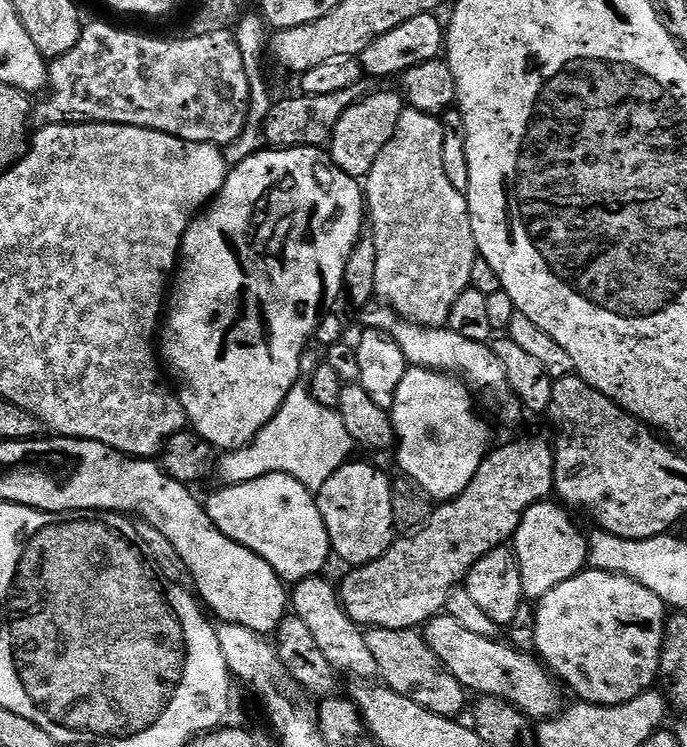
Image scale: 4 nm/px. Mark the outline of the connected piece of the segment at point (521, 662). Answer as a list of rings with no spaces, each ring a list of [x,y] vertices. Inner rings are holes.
[[[446,614],[432,617],[427,624],[423,625],[422,631],[424,641],[430,646],[430,650],[438,654],[438,662],[442,662],[442,666],[446,666],[446,670],[450,670],[450,674],[454,674],[454,678],[458,678],[458,682],[469,693],[476,692],[477,697],[493,696],[510,702],[510,706],[514,706],[532,722],[543,722],[555,717],[561,711],[562,703],[560,704],[560,692],[556,689],[557,681],[551,671],[531,651],[519,652],[518,649],[503,644],[503,639],[474,634]]]

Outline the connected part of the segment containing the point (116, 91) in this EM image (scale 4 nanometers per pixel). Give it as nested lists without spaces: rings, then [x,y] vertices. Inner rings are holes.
[[[89,23],[78,38],[78,46],[49,63],[46,95],[40,98],[45,100],[37,99],[34,104],[35,123],[37,120],[40,126],[69,122],[125,124],[170,134],[186,142],[232,144],[248,116],[248,84],[235,35],[222,29],[202,37],[181,36],[181,40],[163,40],[160,36],[127,32],[112,24]]]

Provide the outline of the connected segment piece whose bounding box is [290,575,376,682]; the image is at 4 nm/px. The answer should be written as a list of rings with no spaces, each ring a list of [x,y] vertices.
[[[319,575],[308,576],[299,581],[290,592],[291,611],[298,618],[302,618],[302,622],[306,622],[314,643],[318,645],[318,650],[322,650],[322,655],[326,662],[330,662],[333,670],[341,677],[357,676],[355,678],[357,681],[367,681],[376,676],[376,663],[374,654],[370,654],[370,646],[366,646],[364,641],[365,629],[354,623],[350,614],[346,614],[337,585],[324,579],[323,575]]]

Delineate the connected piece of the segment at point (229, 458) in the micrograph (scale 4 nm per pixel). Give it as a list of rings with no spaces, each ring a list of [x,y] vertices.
[[[297,386],[290,390],[290,394],[286,394],[282,406],[274,414],[274,418],[270,418],[270,422],[266,422],[266,426],[252,441],[246,446],[237,448],[234,452],[224,452],[221,455],[220,476],[224,479],[221,481],[225,485],[241,484],[250,482],[254,478],[262,478],[266,474],[281,472],[302,482],[302,486],[306,486],[309,492],[318,494],[322,490],[322,486],[326,486],[326,482],[330,482],[330,478],[349,459],[348,452],[344,449],[344,444],[348,443],[346,426],[342,426],[339,411],[319,404],[312,396],[311,387]]]

